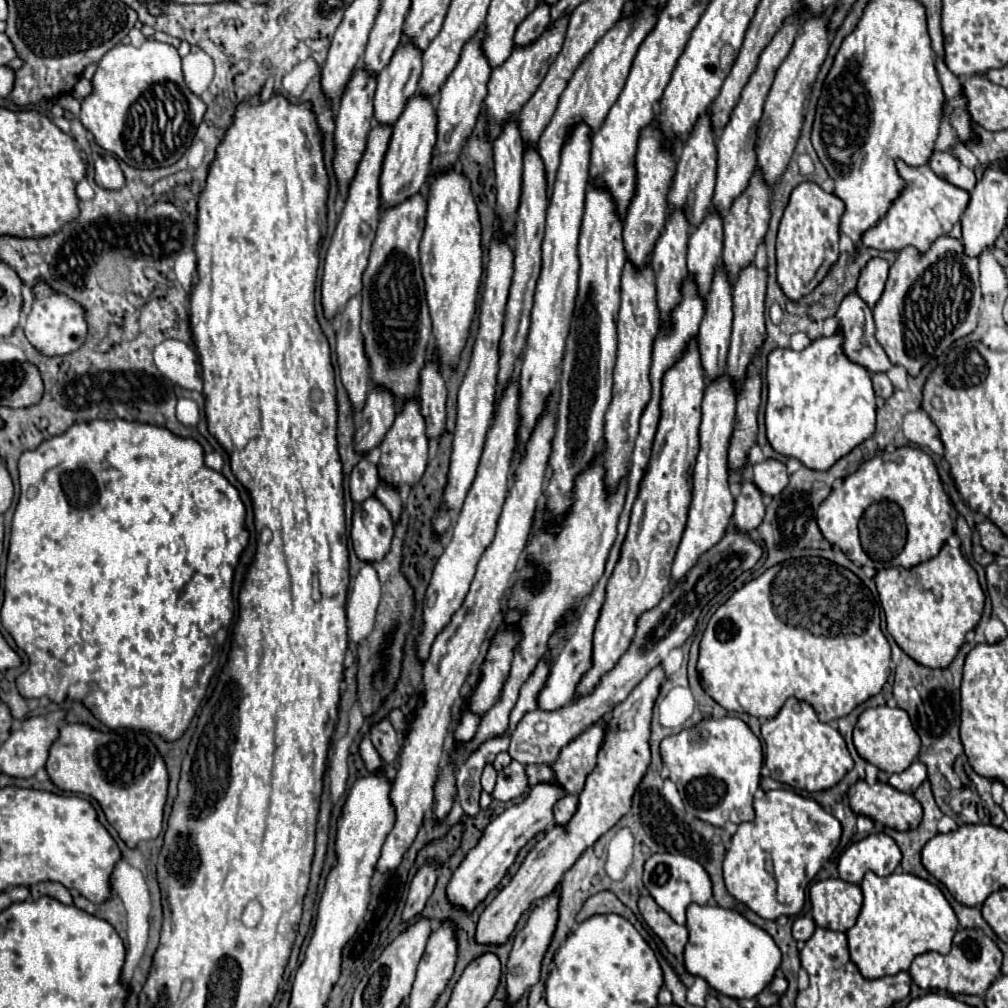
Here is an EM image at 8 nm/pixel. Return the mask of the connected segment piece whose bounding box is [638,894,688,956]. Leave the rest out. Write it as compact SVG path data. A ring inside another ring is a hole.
M642 894L638 900L638 910L646 924L652 928L652 932L666 944L668 952L674 956L680 956L684 952L684 946L688 942L688 930L686 926L678 926L656 902L650 894Z

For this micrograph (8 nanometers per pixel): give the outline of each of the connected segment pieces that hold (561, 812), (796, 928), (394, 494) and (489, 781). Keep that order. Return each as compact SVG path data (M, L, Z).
M564 794L556 804L554 804L554 818L558 824L566 824L570 820L570 812L578 806L578 796L574 794Z
M800 916L794 920L794 926L792 926L792 936L798 940L798 942L806 942L812 932L816 930L816 924L812 918L806 918L806 916Z
M380 484L378 486L378 492L376 492L376 498L386 506L386 510L392 514L392 520L398 522L400 520L400 514L402 514L402 500L400 500L400 494L396 488L390 488L386 484Z
M486 764L482 772L482 788L490 794L494 790L494 784L496 784L496 770L492 764Z

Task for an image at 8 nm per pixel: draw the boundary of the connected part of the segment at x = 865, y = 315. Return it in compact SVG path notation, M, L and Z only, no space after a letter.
M850 292L842 300L836 318L840 320L840 330L846 336L844 352L850 360L862 364L870 372L888 372L892 368L886 352L874 338L872 310L856 292Z

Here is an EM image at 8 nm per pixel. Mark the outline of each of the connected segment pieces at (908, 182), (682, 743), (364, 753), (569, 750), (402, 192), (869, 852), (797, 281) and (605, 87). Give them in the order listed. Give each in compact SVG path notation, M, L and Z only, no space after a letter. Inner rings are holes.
M896 160L896 170L904 180L904 190L890 204L886 216L862 234L862 246L894 252L900 252L906 246L916 246L920 252L926 252L936 238L950 234L952 226L960 220L964 208L968 206L970 196L966 190L936 176L926 164L906 166L902 160Z
M736 716L706 718L692 728L684 728L680 734L668 736L660 742L660 756L662 756L664 766L670 770L670 780L676 784L688 814L718 828L724 828L726 820L740 824L754 818L752 800L754 800L754 792L758 790L760 766L762 766L764 754L762 754L762 744L756 738L756 734L740 718Z
M362 736L358 750L360 750L360 756L362 756L368 772L376 772L376 770L382 768L382 758L378 756L378 752L376 752L376 748L372 746L372 742L370 742L368 736Z
M606 718L562 748L554 762L554 772L558 772L558 780L562 780L562 788L566 788L566 792L578 794L582 780L586 780L594 770L594 756L598 754L598 744L602 744L602 724L606 724Z
M414 96L408 100L404 114L392 128L392 138L384 156L380 174L380 212L402 204L422 190L430 172L430 156L436 144L436 112L426 96Z
M870 834L854 842L840 858L838 872L844 882L860 884L864 874L872 870L878 876L890 876L900 864L902 854L896 842L886 834Z
M802 182L792 190L790 202L784 210L776 242L776 278L782 292L790 300L808 296L828 274L830 266L840 256L840 216L844 202L836 194L824 192L814 182Z
M642 8L638 14L630 16L630 18L620 18L616 22L616 26L606 32L606 36L602 36L602 40L598 40L598 44L594 46L594 50L586 56L586 60L578 66L578 70L574 72L570 84L566 86L566 90L560 96L558 108L550 120L550 124L546 126L546 130L542 132L540 140L538 140L538 152L540 158L544 162L544 172L546 172L546 196L552 196L552 184L560 166L560 152L570 136L570 130L574 124L584 122L590 128L590 136L604 124L610 108L614 106L614 102L618 100L618 94L624 88L626 76L630 72L632 60L636 56L638 46L642 44L642 40L650 34L650 30L656 24L656 10L652 8Z

